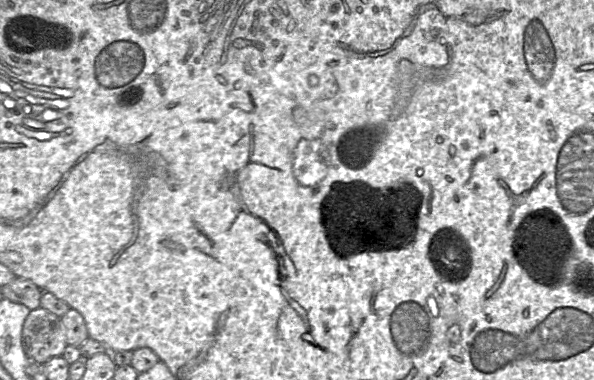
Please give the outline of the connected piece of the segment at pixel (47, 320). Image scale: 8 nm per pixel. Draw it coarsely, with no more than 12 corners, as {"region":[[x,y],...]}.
{"region":[[42,307],[23,324],[26,355],[39,364],[62,356],[61,318]]}

